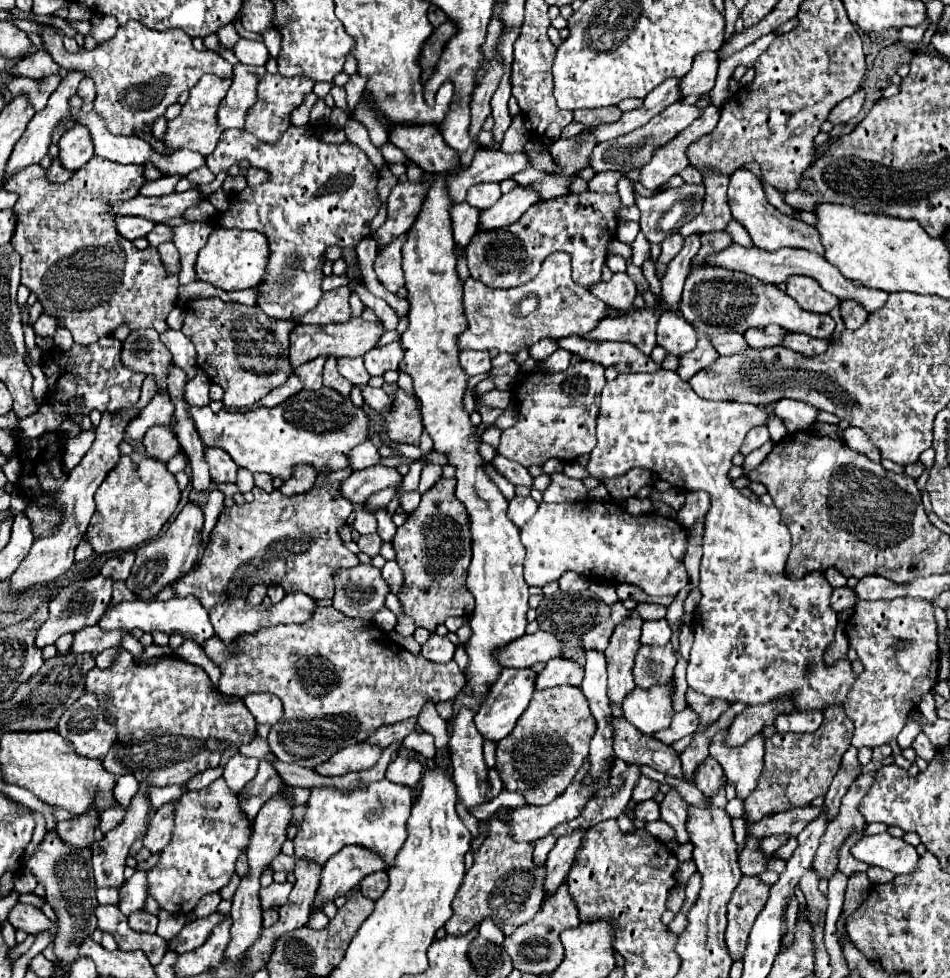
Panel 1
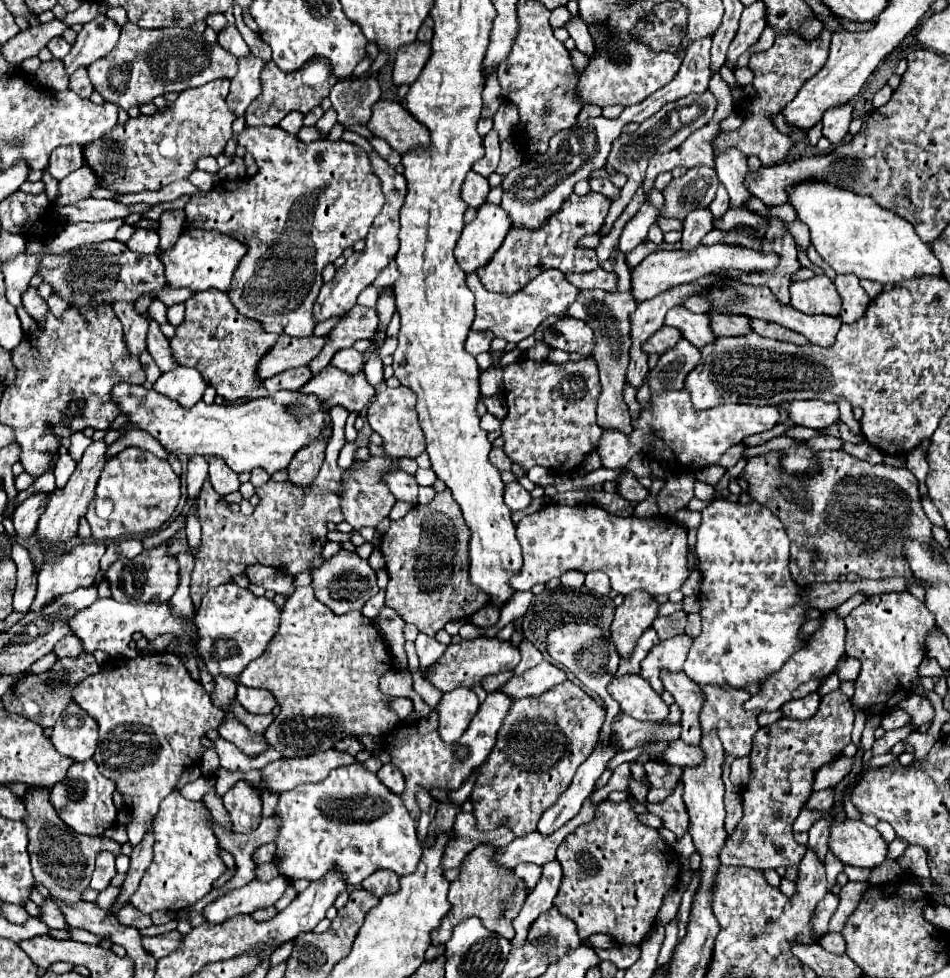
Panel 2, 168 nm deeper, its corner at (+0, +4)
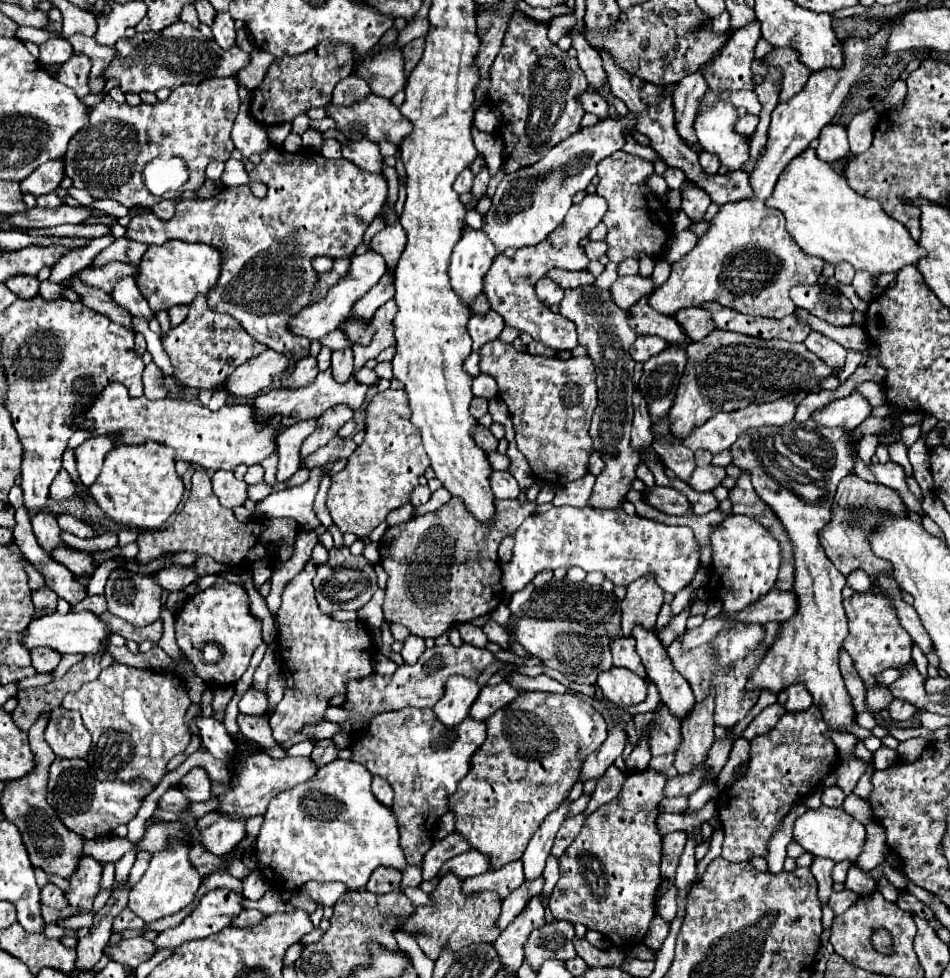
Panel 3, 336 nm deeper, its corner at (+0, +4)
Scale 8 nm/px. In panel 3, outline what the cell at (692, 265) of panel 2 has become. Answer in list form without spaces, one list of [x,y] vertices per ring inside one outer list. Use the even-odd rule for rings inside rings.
[[[634,274],[634,276],[618,278],[610,286],[610,296],[612,296],[614,304],[618,304],[622,310],[628,310],[650,290],[652,290],[652,280]]]

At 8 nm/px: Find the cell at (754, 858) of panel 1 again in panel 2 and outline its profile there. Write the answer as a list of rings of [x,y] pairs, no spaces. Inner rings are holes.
[[[840,690],[830,692],[822,698],[818,714],[810,720],[792,720],[792,718],[780,718],[778,722],[764,726],[756,732],[754,736],[754,748],[750,752],[750,768],[752,776],[748,786],[742,792],[742,804],[744,804],[744,816],[738,822],[736,830],[728,836],[726,846],[720,852],[720,860],[726,866],[746,866],[746,868],[756,868],[756,870],[774,870],[778,866],[784,868],[794,868],[798,870],[798,864],[802,862],[802,856],[806,854],[806,846],[798,844],[794,840],[792,832],[792,822],[804,808],[808,796],[814,790],[814,776],[820,770],[820,766],[832,762],[842,754],[842,750],[850,744],[850,734],[852,734],[852,724],[854,724],[854,712],[850,706],[850,698],[842,694]]]

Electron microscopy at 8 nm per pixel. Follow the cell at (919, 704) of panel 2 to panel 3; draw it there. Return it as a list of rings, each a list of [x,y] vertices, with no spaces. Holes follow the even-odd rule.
[[[896,698],[886,706],[886,710],[890,714],[890,720],[894,720],[894,722],[904,722],[910,716],[914,716],[914,712],[916,712],[916,708],[912,704],[908,704],[904,700],[896,700]]]

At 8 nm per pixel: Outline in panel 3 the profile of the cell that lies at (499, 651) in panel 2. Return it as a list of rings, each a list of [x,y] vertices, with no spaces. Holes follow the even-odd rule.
[[[462,644],[460,648],[454,646],[434,646],[428,648],[416,664],[412,666],[398,666],[398,670],[392,676],[382,676],[378,672],[374,672],[374,676],[366,676],[366,680],[350,680],[350,684],[346,684],[346,702],[342,704],[344,710],[354,712],[356,716],[362,716],[364,720],[350,720],[350,722],[342,722],[340,732],[332,736],[334,744],[338,744],[340,750],[350,746],[350,736],[356,734],[358,730],[362,730],[366,726],[366,718],[372,718],[376,714],[382,712],[390,712],[390,710],[400,710],[406,706],[412,708],[432,708],[442,692],[444,692],[444,682],[448,676],[452,674],[462,674],[466,678],[478,678],[480,672],[492,664],[496,658],[492,652],[488,652],[486,648],[476,648],[472,644]]]

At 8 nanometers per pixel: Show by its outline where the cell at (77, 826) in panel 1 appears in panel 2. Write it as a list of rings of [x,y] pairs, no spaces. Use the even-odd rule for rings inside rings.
[[[86,760],[86,762],[72,764],[72,768],[68,770],[68,778],[52,788],[50,802],[54,804],[62,822],[68,824],[74,832],[100,836],[104,828],[110,828],[116,822],[116,806],[112,802],[114,790],[116,790],[114,782],[106,780],[98,772],[98,766],[94,764],[94,760]]]

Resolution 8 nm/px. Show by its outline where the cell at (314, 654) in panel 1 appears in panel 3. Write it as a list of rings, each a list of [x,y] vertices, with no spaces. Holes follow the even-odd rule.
[[[312,560],[284,586],[282,606],[278,612],[278,646],[284,662],[286,692],[278,704],[278,714],[272,714],[270,728],[276,742],[286,742],[304,724],[320,722],[328,700],[334,694],[346,692],[346,682],[352,678],[366,678],[372,674],[372,644],[368,642],[368,628],[360,620],[336,622],[322,614],[312,588],[316,566]]]

